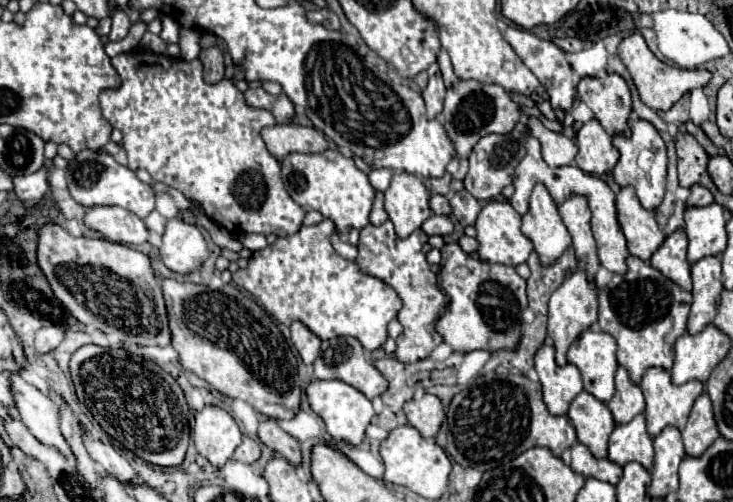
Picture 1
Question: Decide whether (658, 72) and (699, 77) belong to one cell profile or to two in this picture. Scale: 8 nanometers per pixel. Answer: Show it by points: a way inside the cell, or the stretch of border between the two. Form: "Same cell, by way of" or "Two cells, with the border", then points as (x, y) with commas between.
Same cell, by way of (678, 81)

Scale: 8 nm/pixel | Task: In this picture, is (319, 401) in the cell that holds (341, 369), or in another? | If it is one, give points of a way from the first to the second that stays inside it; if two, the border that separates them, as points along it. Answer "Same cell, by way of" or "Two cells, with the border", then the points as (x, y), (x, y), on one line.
Two cells, with the border (314, 377), (323, 380), (340, 379), (340, 381), (344, 381), (344, 383), (348, 383), (348, 385), (352, 385), (352, 387), (361, 391), (371, 400)

